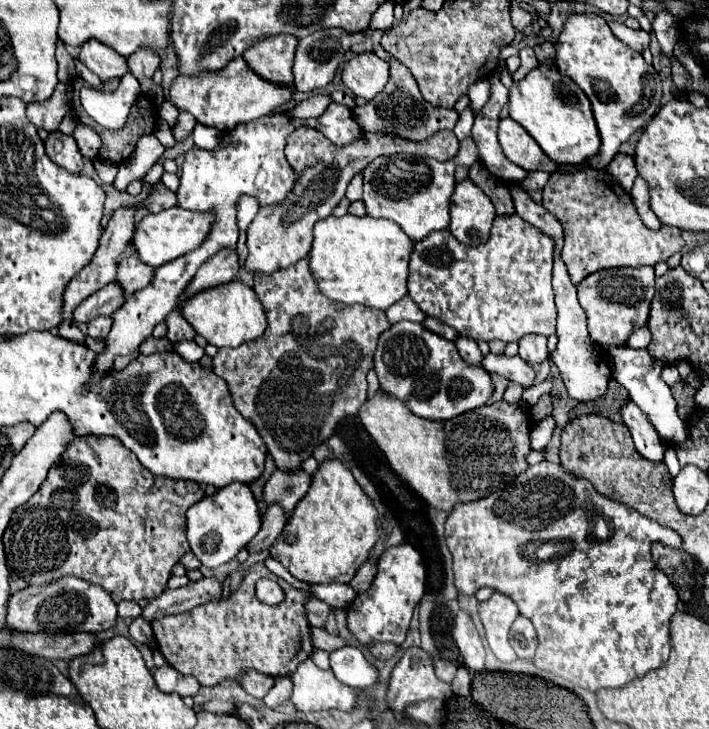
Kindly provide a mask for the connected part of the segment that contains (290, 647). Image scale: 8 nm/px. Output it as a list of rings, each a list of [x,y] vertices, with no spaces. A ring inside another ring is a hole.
[[[258,562],[248,569],[241,587],[231,593],[229,601],[219,599],[193,607],[187,613],[155,619],[151,627],[157,647],[169,665],[207,687],[215,687],[221,681],[239,681],[239,675],[245,675],[247,669],[271,677],[291,675],[313,651],[311,631],[305,619],[305,603],[311,593],[294,590],[287,592],[281,604],[261,603],[255,597],[255,585],[259,579],[269,578],[268,572],[271,573],[263,562]]]

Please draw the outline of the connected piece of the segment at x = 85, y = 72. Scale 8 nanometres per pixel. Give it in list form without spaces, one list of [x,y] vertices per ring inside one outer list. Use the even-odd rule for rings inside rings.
[[[75,61],[75,63],[77,63],[77,73],[79,73],[79,75],[81,75],[93,89],[101,89],[103,81],[99,81],[99,79],[97,79],[85,65],[81,65],[81,61]]]

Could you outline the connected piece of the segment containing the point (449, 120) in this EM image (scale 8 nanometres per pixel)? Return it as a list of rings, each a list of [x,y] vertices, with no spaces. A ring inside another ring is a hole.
[[[383,49],[377,55],[389,63],[389,81],[375,99],[371,99],[363,107],[355,107],[353,113],[363,131],[375,135],[401,135],[409,141],[423,141],[429,139],[429,135],[435,135],[437,131],[455,127],[459,115],[453,109],[441,109],[441,107],[433,107],[431,103],[425,103],[425,99],[421,99],[419,95],[417,81],[413,79],[413,75],[409,75],[409,69],[403,63],[391,59],[391,55]]]

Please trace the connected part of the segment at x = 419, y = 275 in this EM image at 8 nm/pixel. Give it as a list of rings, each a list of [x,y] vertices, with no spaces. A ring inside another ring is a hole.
[[[517,215],[495,217],[491,237],[481,247],[461,245],[449,231],[429,233],[425,239],[413,243],[407,289],[425,315],[439,319],[469,339],[487,343],[499,339],[511,343],[519,341],[527,333],[541,333],[549,337],[555,333],[557,317],[551,289],[551,253],[553,241]]]

